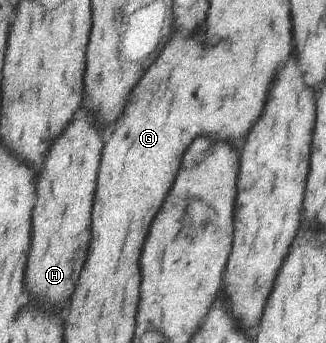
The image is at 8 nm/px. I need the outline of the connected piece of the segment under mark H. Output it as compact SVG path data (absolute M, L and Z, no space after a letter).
M93 115L77 117L71 121L71 125L65 129L65 133L53 143L43 171L37 181L39 189L39 201L37 201L37 211L33 219L33 251L29 257L29 275L27 275L27 285L31 291L37 291L41 299L49 305L63 305L73 293L79 283L81 269L87 259L87 249L89 249L89 239L91 239L91 207L95 201L95 189L97 189L97 175L99 175L99 163L103 155L103 129L99 125L89 125L97 121Z

